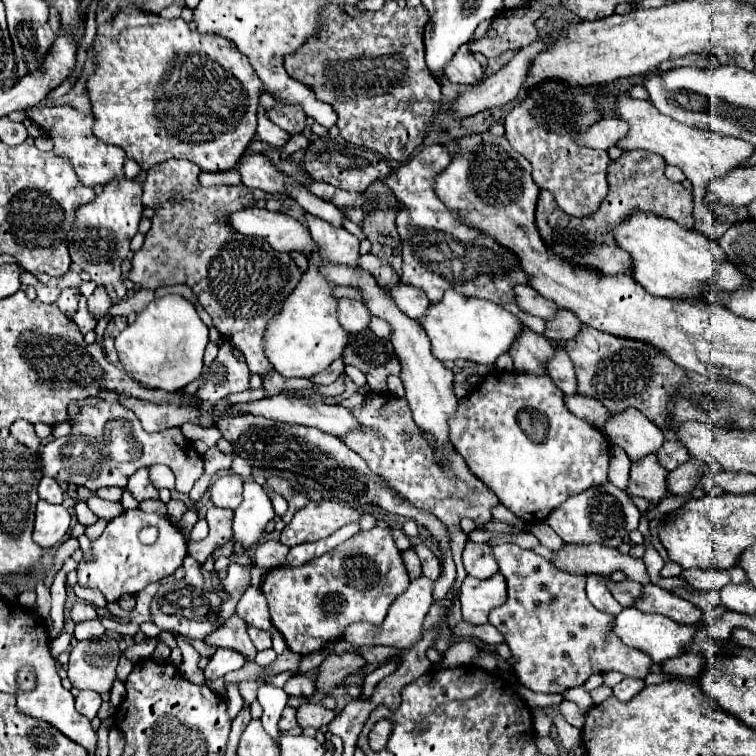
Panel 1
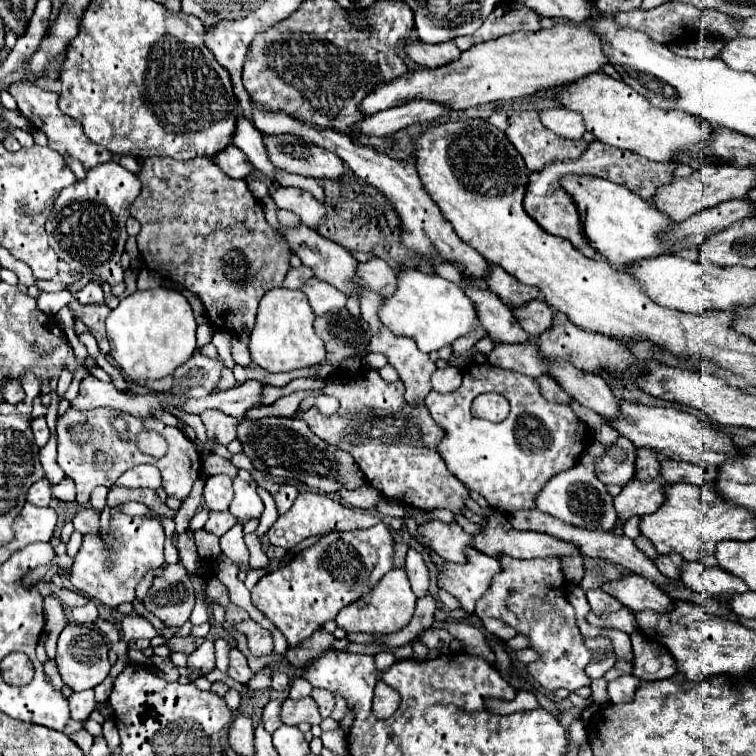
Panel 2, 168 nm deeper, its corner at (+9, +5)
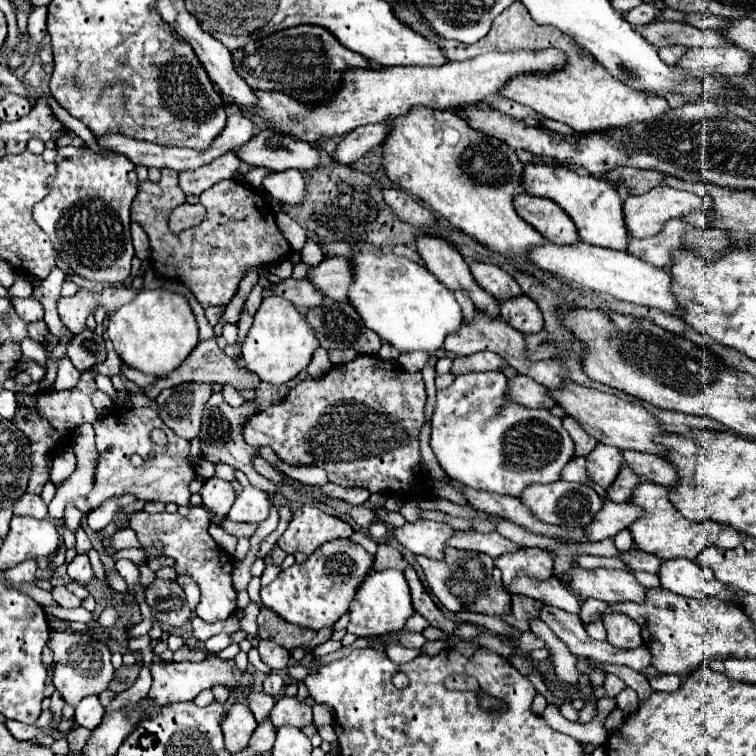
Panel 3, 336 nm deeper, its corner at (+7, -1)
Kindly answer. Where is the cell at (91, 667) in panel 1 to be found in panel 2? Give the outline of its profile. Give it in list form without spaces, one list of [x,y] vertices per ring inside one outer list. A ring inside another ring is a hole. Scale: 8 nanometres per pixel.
[[[67,625],[57,641],[57,667],[59,673],[73,691],[83,691],[83,689],[93,689],[97,687],[109,673],[109,659],[107,659],[107,643],[105,637],[91,625]]]

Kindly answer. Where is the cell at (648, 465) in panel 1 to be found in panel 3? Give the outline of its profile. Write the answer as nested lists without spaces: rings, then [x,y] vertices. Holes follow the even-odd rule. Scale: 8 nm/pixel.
[[[599,445],[585,459],[587,459],[587,475],[601,487],[609,487],[623,465],[621,449],[611,445]]]

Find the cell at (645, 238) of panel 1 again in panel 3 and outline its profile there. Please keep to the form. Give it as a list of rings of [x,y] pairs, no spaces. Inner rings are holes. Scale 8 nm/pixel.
[[[525,163],[525,175],[523,175],[523,187],[525,193],[535,197],[547,197],[551,201],[557,201],[559,207],[573,219],[577,233],[583,241],[599,247],[609,247],[617,251],[625,251],[629,235],[625,229],[623,219],[623,199],[619,197],[617,189],[589,173],[573,171],[565,165],[553,167],[553,163]]]

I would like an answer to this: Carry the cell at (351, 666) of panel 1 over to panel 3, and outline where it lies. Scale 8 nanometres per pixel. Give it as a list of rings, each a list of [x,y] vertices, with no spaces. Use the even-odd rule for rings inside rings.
[[[261,607],[259,615],[257,615],[257,627],[259,627],[259,637],[261,639],[271,639],[275,643],[279,643],[281,647],[285,647],[287,651],[291,651],[293,647],[317,647],[325,641],[331,639],[333,627],[325,627],[321,631],[309,631],[305,627],[297,627],[293,623],[285,623],[285,619],[281,619],[275,611],[269,611],[267,607]]]

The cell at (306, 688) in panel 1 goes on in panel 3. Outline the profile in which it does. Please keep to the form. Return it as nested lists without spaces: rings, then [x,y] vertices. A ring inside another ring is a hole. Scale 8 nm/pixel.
[[[271,673],[267,675],[267,679],[263,681],[263,691],[269,695],[281,695],[283,693],[283,677],[279,673]]]

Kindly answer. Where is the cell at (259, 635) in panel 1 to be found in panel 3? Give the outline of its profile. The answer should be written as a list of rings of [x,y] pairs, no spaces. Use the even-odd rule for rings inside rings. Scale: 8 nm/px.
[[[259,641],[257,645],[259,653],[261,653],[261,661],[267,663],[273,671],[281,671],[289,665],[289,651],[285,651],[281,645],[273,643],[273,641]]]

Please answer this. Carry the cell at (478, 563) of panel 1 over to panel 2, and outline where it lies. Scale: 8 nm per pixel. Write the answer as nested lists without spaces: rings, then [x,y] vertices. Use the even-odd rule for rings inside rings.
[[[429,521],[425,525],[419,525],[419,533],[421,533],[423,545],[429,545],[445,561],[451,561],[451,563],[467,561],[465,549],[473,547],[473,537],[465,533],[457,523],[447,525],[441,521]]]

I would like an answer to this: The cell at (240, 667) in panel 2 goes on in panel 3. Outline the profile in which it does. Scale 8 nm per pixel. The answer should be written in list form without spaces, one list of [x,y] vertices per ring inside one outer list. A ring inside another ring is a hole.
[[[251,691],[249,693],[249,697],[247,697],[247,703],[249,703],[249,709],[253,711],[253,715],[255,715],[255,719],[259,721],[259,723],[263,723],[263,721],[267,721],[269,717],[265,717],[265,693],[263,691]]]

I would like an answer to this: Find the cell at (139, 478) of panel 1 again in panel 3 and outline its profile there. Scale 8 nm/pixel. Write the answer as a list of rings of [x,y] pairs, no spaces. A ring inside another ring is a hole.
[[[191,507],[187,515],[167,513],[167,511],[149,515],[145,511],[139,511],[131,517],[129,527],[137,533],[137,539],[149,557],[157,557],[157,555],[173,557],[175,559],[173,569],[177,571],[177,575],[189,575],[197,583],[201,591],[201,601],[195,609],[195,615],[207,623],[215,623],[227,619],[237,609],[235,589],[231,583],[235,559],[231,559],[231,555],[211,539],[211,535],[207,533],[209,523],[211,523],[211,513],[207,509]],[[155,543],[161,543],[163,551],[157,551]]]

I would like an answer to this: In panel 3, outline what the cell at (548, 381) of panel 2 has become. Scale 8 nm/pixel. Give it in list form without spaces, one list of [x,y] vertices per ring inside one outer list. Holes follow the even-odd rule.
[[[517,375],[517,377],[509,379],[507,399],[513,403],[519,403],[523,407],[529,407],[529,409],[539,409],[539,407],[551,409],[555,405],[555,401],[547,393],[547,389],[525,375]]]

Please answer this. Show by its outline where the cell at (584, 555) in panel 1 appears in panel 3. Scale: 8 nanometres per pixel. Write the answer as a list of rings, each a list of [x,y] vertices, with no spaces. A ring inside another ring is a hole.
[[[455,531],[453,539],[449,539],[447,543],[449,547],[455,549],[469,549],[469,551],[479,551],[479,553],[487,553],[493,559],[503,555],[503,553],[515,553],[519,547],[505,539],[503,535],[499,535],[497,531],[493,533],[477,533],[477,531]]]

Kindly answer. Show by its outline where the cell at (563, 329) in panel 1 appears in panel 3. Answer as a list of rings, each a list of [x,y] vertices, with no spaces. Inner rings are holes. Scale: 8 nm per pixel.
[[[527,295],[501,301],[501,317],[521,333],[539,333],[543,329],[541,311]]]

